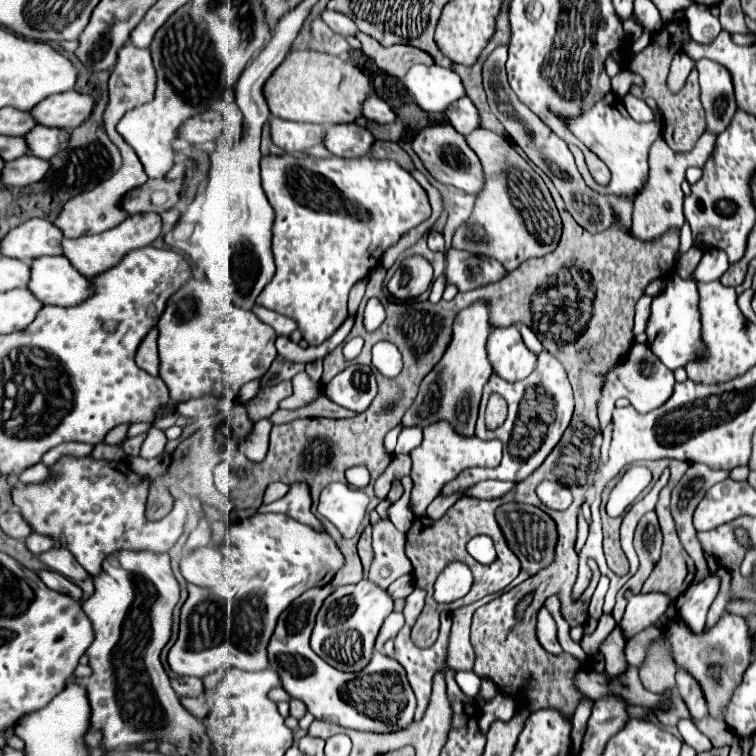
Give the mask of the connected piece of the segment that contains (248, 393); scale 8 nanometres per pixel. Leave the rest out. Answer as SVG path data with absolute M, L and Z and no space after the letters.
M260 379L252 380L246 383L239 391L237 398L242 403L245 403L255 397L259 392Z

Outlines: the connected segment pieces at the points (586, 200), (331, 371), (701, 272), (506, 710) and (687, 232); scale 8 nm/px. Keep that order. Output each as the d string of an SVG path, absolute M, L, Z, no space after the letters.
M498 47L498 49L486 59L482 75L484 75L484 89L486 89L486 93L488 93L488 105L490 105L492 113L494 113L494 115L500 119L500 123L504 125L508 137L510 137L516 145L520 145L522 151L532 159L532 163L534 163L536 167L540 167L540 169L552 179L552 183L554 183L556 189L560 191L562 199L566 201L566 209L570 211L570 215L576 219L576 223L578 223L580 227L584 227L586 231L606 231L606 229L612 225L612 221L614 221L614 213L618 213L618 215L622 217L622 221L628 225L628 223L630 223L630 215L632 215L632 207L634 207L634 199L632 199L632 197L622 197L622 195L600 195L600 193L592 191L592 189L584 183L584 179L582 179L582 175L580 175L580 171L578 171L578 167L576 167L576 163L574 163L574 155L570 153L568 145L566 145L552 129L548 129L546 123L544 123L536 113L532 113L524 103L520 103L520 99L516 97L516 93L510 89L510 85L508 85L508 81L506 81L506 69L504 69L504 65L506 65L506 49L508 49L508 47Z
M338 345L334 351L330 351L324 357L324 375L322 375L322 383L330 381L334 375L338 375L344 367L348 365L348 361L342 355L342 345Z
M710 249L704 253L702 261L698 263L696 271L692 273L692 279L696 283L708 283L708 281L716 281L722 277L722 273L726 273L726 269L730 267L728 257L724 255L724 251L720 249Z
M498 693L490 703L486 703L482 707L482 719L480 719L480 727L484 727L484 731L488 731L490 723L496 721L496 719L506 719L510 721L516 713L516 701L514 697L510 695L504 695L504 693Z
M687 222L684 223L683 227L681 228L681 235L680 235L680 253L683 254L688 251L693 246L693 237L692 231Z

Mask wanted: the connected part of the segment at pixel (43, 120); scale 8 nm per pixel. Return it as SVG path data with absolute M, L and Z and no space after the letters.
M66 91L66 93L44 99L44 103L32 109L32 115L40 119L40 125L74 129L90 117L94 105L96 105L96 99L92 95Z

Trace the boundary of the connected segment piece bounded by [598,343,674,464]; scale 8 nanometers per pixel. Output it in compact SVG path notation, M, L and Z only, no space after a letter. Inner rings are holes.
M634 343L630 355L626 355L626 359L614 371L608 373L608 381L606 381L604 391L602 391L602 399L600 399L600 407L598 407L600 423L602 423L602 429L605 429L601 447L601 462L605 464L608 461L613 427L613 422L610 421L610 413L614 411L616 399L626 397L626 399L630 399L630 403L636 411L648 413L648 411L654 411L660 405L664 405L672 397L672 393L674 393L674 373L668 371L668 367L664 367L664 363L660 363L660 359L652 353L652 349L648 345ZM608 421L610 421L609 424ZM606 425L608 426L606 427Z

